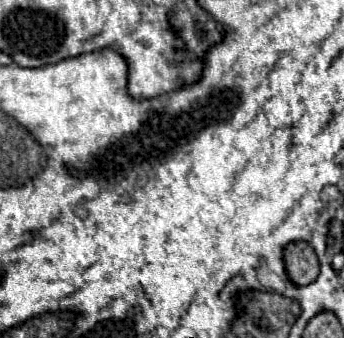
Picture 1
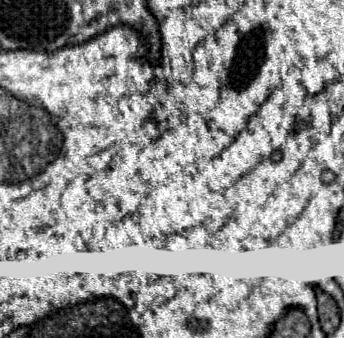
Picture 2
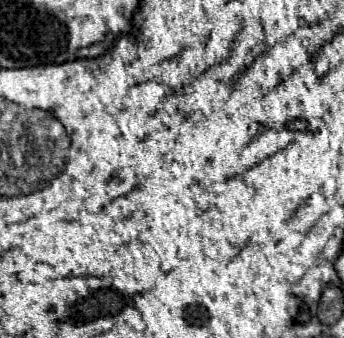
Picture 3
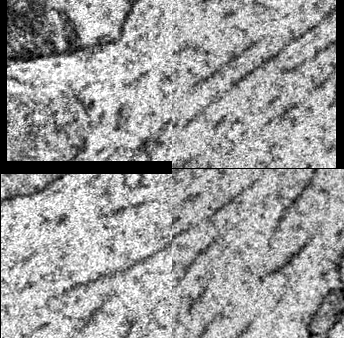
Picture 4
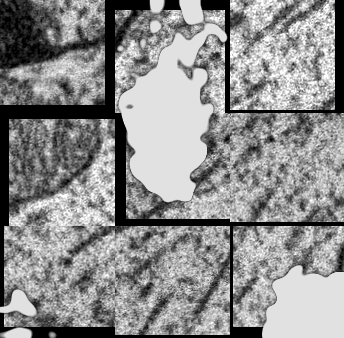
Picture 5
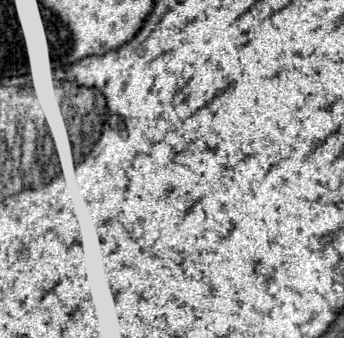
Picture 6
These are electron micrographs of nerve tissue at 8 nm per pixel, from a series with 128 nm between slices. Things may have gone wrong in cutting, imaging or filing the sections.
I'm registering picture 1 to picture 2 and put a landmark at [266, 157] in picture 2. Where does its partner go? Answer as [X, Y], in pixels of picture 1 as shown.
[265, 169]

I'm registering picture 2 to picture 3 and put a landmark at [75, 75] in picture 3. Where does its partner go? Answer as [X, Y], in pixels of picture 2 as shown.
[76, 58]

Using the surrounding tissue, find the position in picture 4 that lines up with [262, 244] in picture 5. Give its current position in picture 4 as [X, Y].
[259, 256]

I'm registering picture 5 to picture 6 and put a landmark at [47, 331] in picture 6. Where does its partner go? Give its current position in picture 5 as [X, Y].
[58, 319]

